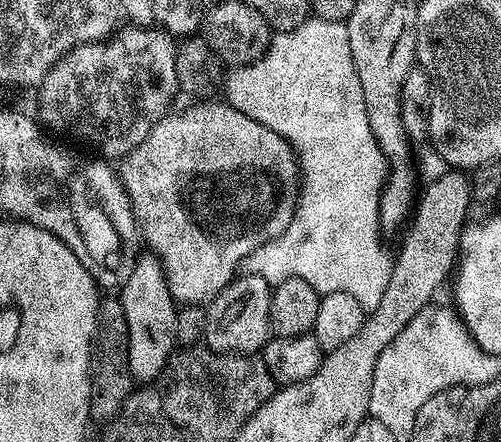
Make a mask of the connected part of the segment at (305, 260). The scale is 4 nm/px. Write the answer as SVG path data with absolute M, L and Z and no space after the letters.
M308 18L300 26L296 26L287 32L279 32L271 39L266 53L256 62L251 64L239 64L231 67L224 76L224 90L226 88L225 103L232 105L240 114L248 114L260 126L268 126L268 130L276 130L276 134L283 136L290 143L294 150L294 155L298 157L298 170L300 173L300 195L298 206L294 210L292 222L276 238L272 238L264 246L260 246L244 262L244 268L249 275L264 278L271 286L284 282L288 278L304 278L312 290L319 294L352 294L356 302L360 302L363 312L369 314L380 306L380 298L384 298L384 290L388 290L388 278L392 274L392 252L382 248L378 241L378 235L384 232L380 222L380 198L382 197L382 187L386 184L388 175L388 161L383 154L374 134L372 126L368 122L368 106L364 102L364 90L360 88L360 78L352 58L350 49L350 39L345 23L340 20L319 20L317 18Z

